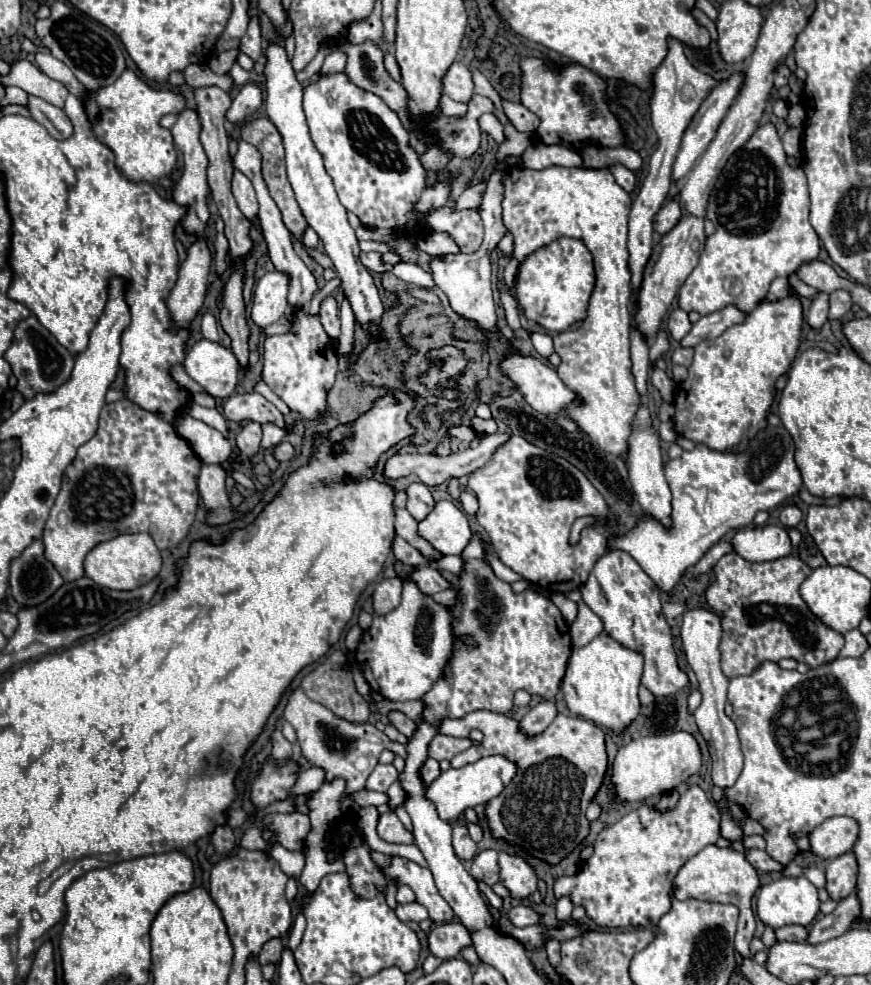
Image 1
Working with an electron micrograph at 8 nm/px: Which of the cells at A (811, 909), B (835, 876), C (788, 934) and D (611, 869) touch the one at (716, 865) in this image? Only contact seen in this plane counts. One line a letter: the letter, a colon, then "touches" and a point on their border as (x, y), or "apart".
A: touches (756, 892)
B: apart
C: apart
D: touches (685, 861)

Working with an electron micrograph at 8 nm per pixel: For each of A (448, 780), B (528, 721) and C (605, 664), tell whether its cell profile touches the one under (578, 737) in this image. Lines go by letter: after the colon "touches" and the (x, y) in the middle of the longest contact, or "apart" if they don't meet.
A: touches (489, 755)
B: touches (540, 732)
C: touches (586, 719)

